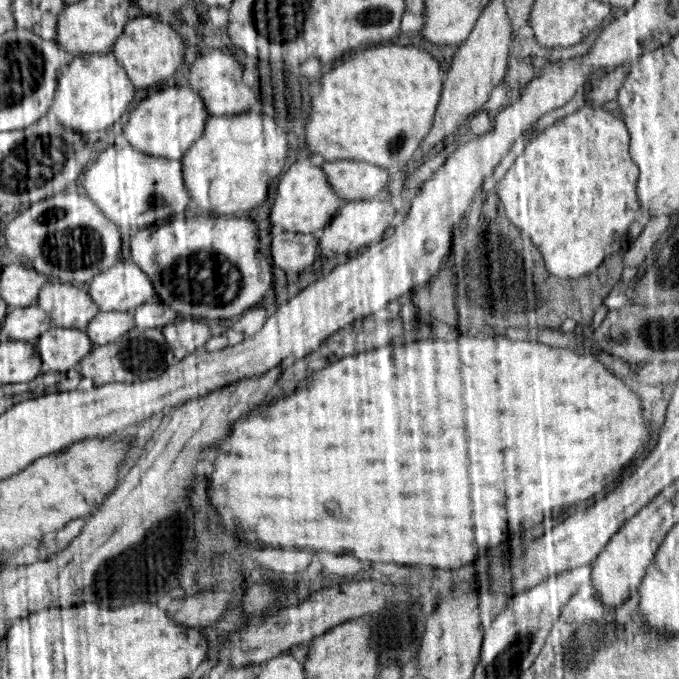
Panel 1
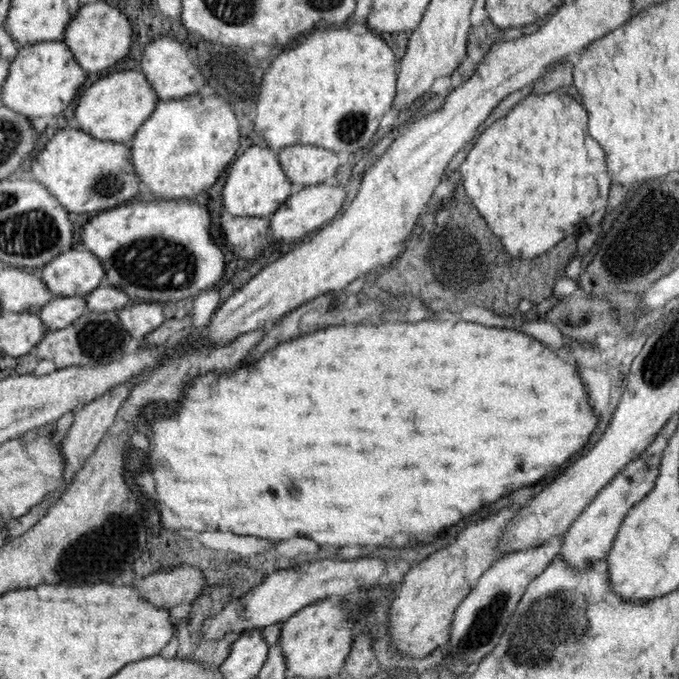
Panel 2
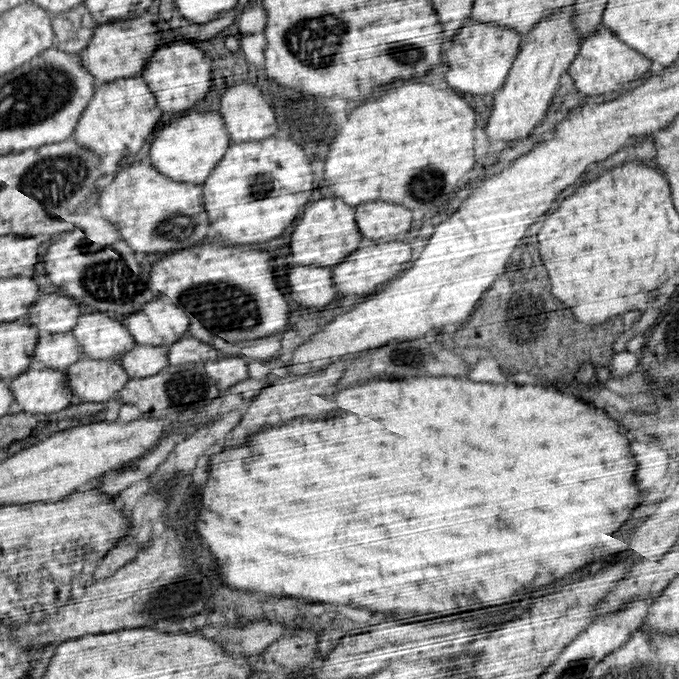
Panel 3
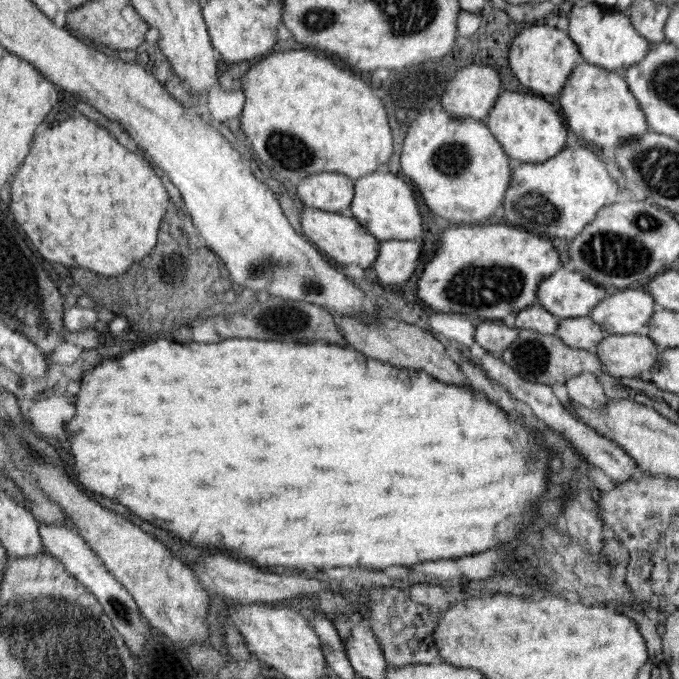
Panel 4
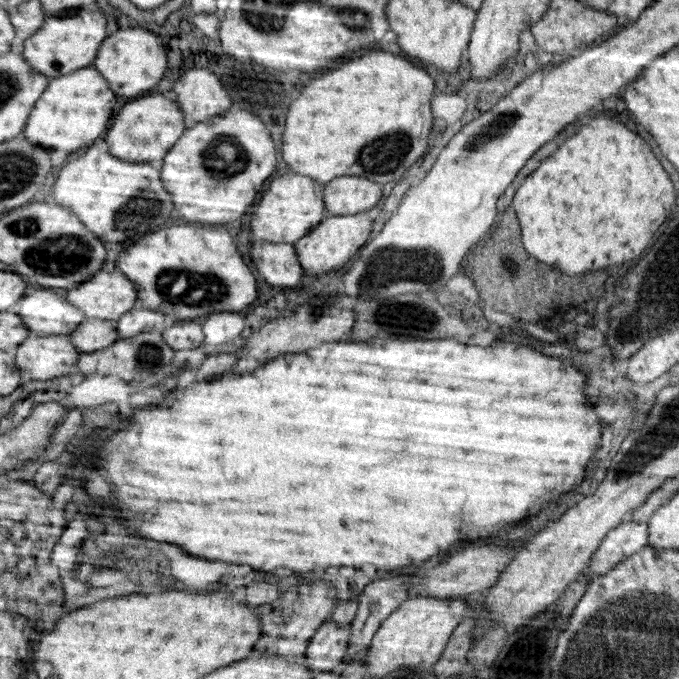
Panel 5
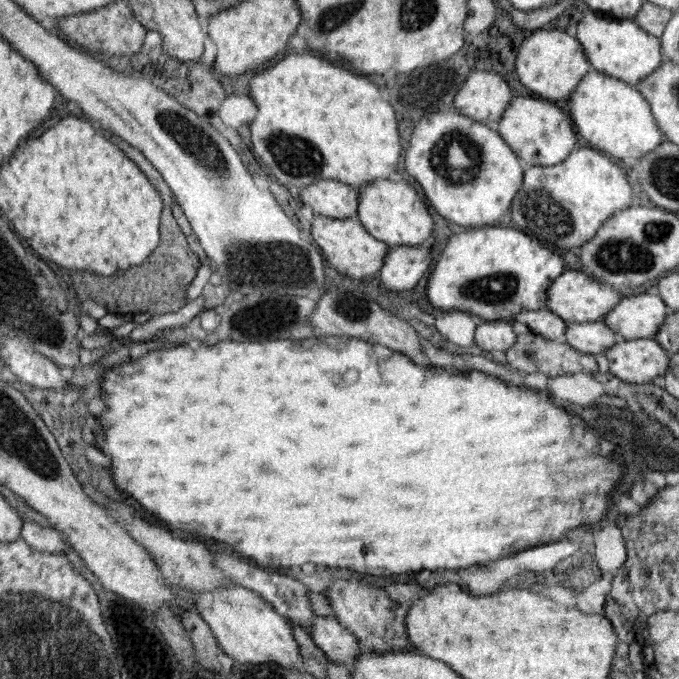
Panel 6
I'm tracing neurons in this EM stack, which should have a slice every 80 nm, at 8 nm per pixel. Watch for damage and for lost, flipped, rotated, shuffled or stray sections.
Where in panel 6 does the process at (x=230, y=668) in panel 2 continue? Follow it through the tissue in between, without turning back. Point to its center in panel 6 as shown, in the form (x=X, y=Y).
(x=340, y=647)

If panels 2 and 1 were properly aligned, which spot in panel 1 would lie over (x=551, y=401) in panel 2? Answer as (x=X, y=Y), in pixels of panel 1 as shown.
(x=594, y=421)

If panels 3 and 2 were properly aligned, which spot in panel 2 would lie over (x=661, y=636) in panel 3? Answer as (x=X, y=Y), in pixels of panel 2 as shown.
(x=592, y=554)

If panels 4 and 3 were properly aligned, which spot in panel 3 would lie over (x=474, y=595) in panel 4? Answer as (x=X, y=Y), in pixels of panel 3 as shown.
(x=230, y=631)

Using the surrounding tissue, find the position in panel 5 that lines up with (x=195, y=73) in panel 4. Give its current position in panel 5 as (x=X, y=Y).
(x=483, y=73)

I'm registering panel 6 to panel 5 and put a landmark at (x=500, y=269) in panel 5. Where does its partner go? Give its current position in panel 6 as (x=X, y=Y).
(x=178, y=269)

